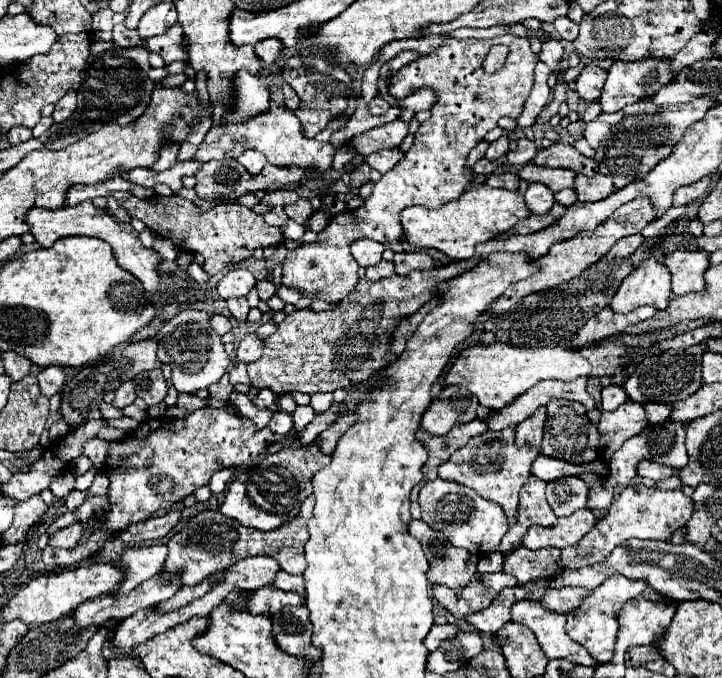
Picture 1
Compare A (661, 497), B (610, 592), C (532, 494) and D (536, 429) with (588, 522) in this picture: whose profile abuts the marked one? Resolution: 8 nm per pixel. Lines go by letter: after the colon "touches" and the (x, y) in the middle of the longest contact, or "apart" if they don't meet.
A: touches (582, 539)
B: apart
C: touches (539, 526)
D: apart

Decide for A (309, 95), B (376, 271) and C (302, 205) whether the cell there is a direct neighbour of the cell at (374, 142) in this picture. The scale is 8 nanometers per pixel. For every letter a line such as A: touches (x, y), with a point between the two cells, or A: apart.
A: apart
B: apart
C: apart

